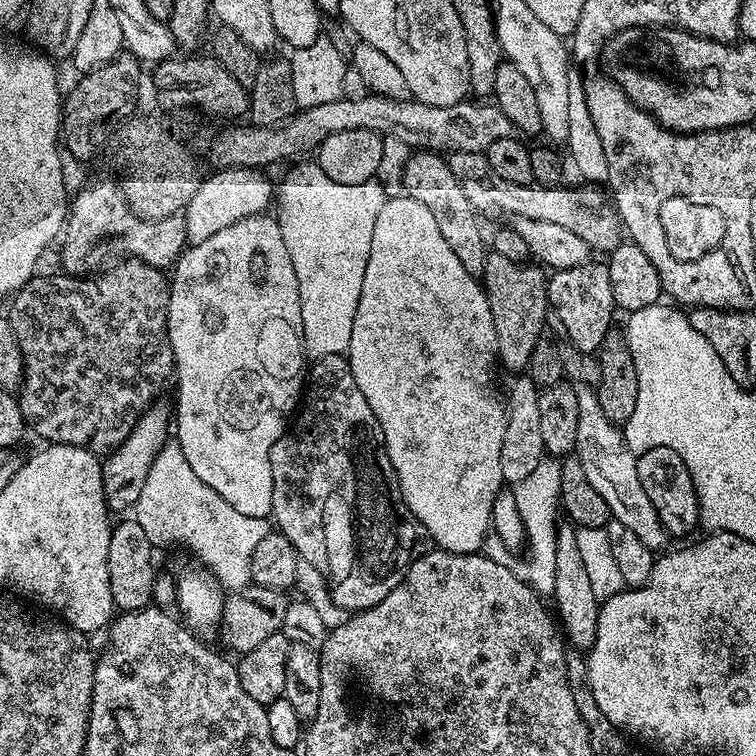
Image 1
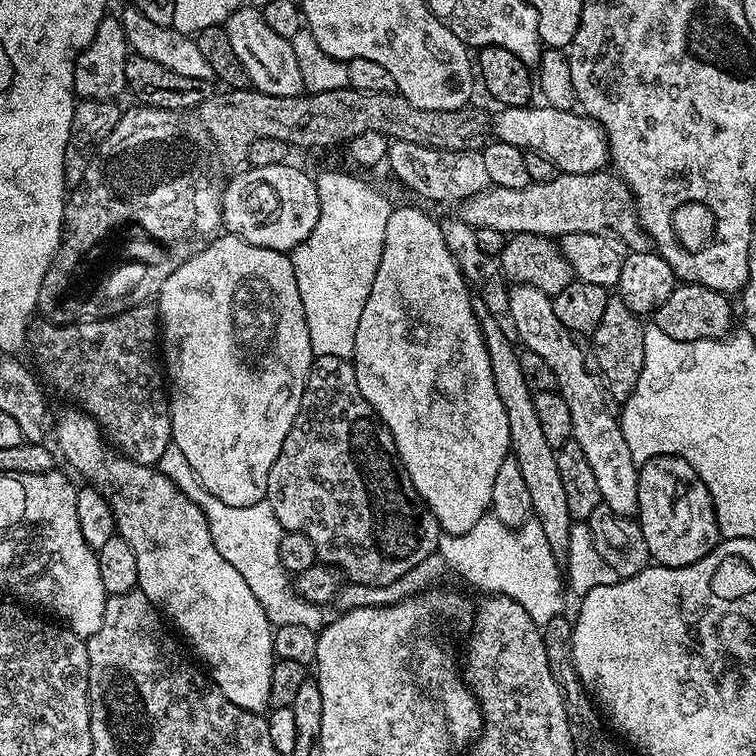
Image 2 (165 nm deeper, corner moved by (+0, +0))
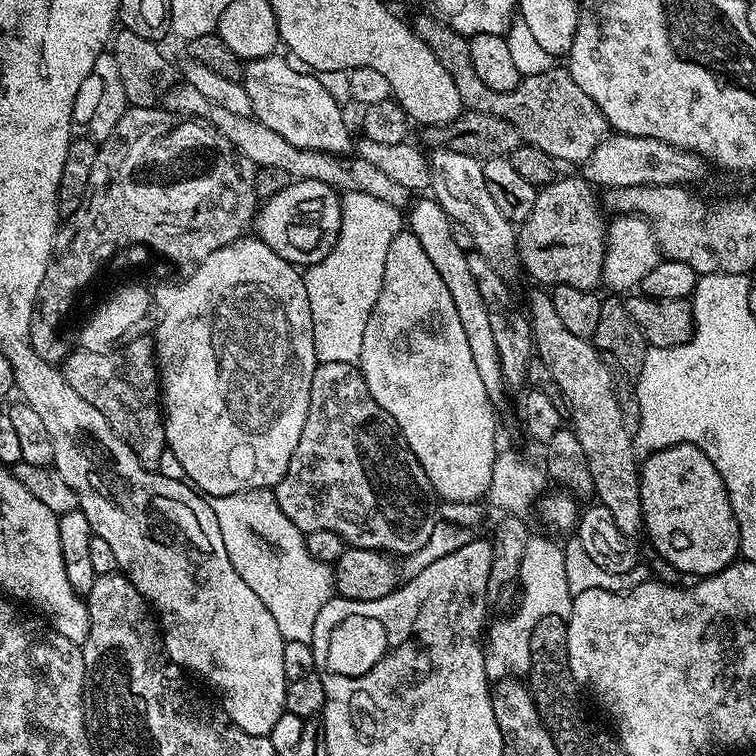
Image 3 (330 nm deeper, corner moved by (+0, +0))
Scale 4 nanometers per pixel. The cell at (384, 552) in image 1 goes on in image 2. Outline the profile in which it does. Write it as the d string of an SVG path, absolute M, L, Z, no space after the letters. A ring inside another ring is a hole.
M342 358L313 359L300 412L294 418L294 426L290 426L290 434L286 434L286 442L282 442L278 458L274 458L274 466L270 466L266 502L285 530L297 532L298 527L305 528L320 539L325 549L319 559L335 566L354 584L386 586L386 582L402 578L406 570L414 570L418 562L433 555L440 546L440 524L420 499L414 482L410 482L387 426L363 397L356 368Z

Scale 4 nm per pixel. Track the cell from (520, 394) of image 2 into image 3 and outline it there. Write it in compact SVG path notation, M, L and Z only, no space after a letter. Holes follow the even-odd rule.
M435 198L411 201L406 212L406 228L426 250L426 258L430 258L430 266L438 270L442 282L446 282L446 290L450 290L450 298L454 298L454 306L458 310L458 318L466 329L466 343L470 346L470 355L474 357L474 366L478 366L478 378L482 378L482 386L493 406L500 406L506 393L502 366L498 362L498 346L494 343L491 333L490 314L486 302L482 302L482 293L478 290L478 282L474 274L470 274L470 262L466 248L456 241L457 229L454 221L442 210ZM453 228L453 229L452 229ZM456 231L456 232L455 232Z

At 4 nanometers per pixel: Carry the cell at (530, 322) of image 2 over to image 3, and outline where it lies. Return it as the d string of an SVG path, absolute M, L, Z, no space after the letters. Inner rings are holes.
M437 148L428 156L430 169L430 192L436 201L446 210L446 214L461 229L472 235L471 247L490 262L492 269L505 278L512 278L518 272L516 255L517 229L511 220L498 210L494 198L490 198L490 190L486 190L483 163L470 154L458 154L454 150Z

